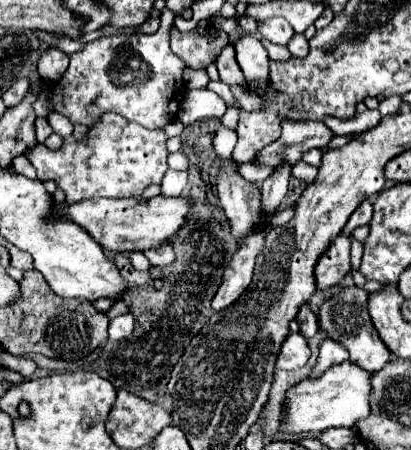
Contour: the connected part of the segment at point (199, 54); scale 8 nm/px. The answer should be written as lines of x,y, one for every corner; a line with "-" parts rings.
197,26
187,34
181,34
175,28
171,30
171,50
193,70
203,70
213,64
227,44
227,32
213,26

